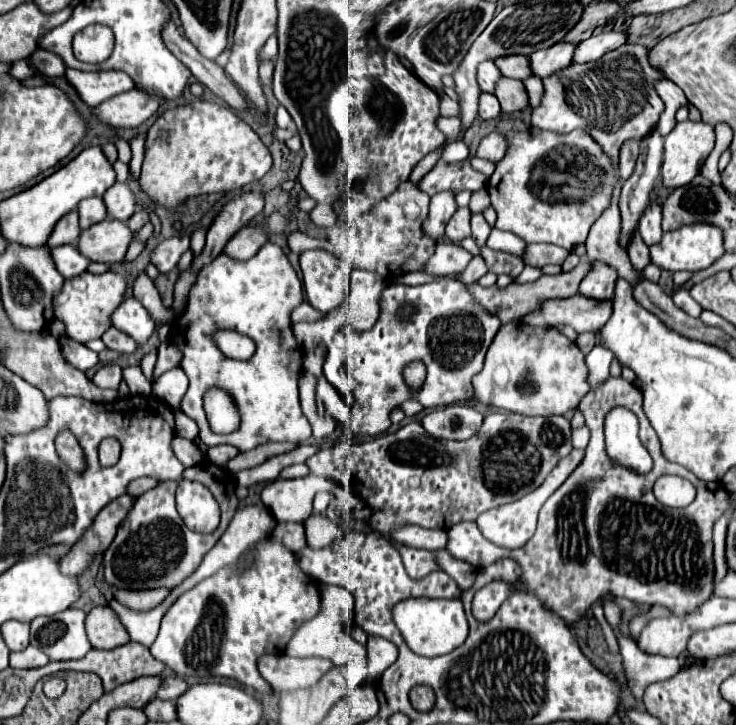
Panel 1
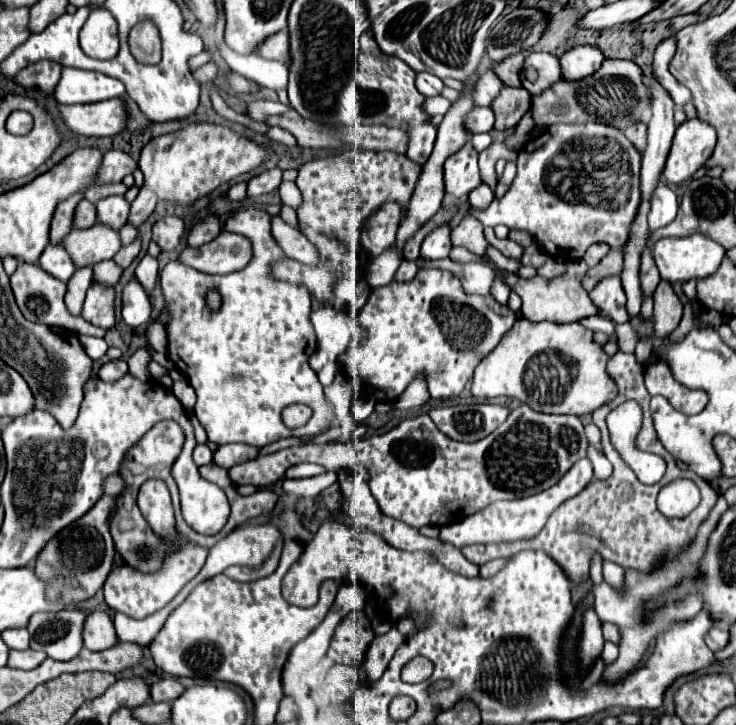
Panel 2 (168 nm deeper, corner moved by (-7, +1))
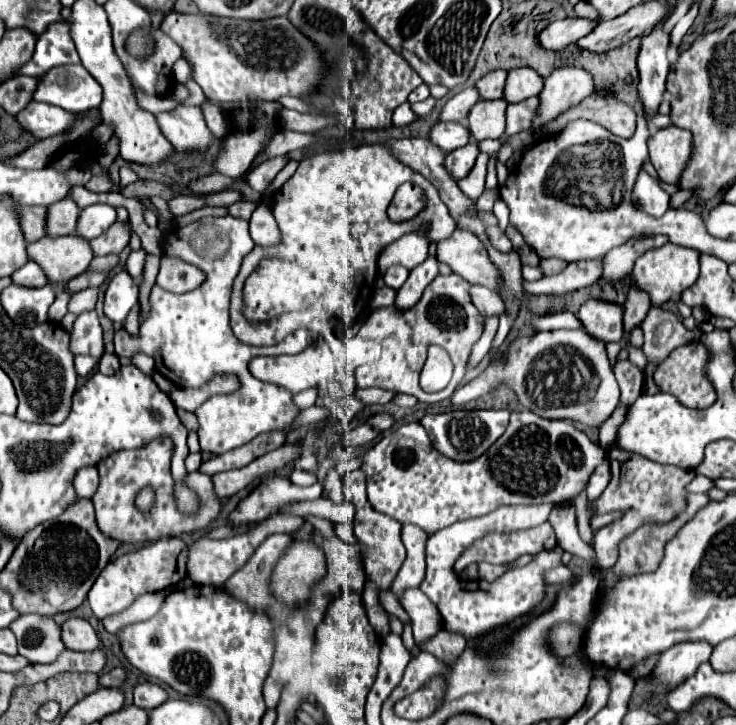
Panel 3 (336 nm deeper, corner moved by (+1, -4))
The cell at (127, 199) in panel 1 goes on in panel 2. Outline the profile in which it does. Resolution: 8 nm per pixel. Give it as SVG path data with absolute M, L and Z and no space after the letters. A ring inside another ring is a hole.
M111 195L101 199L97 205L97 221L119 231L129 215L129 203L121 195Z

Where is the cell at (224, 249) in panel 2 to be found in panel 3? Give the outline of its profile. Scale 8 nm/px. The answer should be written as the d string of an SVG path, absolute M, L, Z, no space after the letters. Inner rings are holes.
M163 256L161 258L161 268L159 268L159 276L157 276L157 284L169 292L189 292L201 286L201 282L205 280L205 272L199 270L197 266L183 262L181 258L177 260L175 256Z

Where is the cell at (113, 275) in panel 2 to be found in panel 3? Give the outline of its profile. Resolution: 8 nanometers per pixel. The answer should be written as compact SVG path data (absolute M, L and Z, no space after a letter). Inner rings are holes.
M85 288L85 290L75 292L69 302L69 312L77 314L77 312L93 310L97 304L97 294L99 294L99 288Z

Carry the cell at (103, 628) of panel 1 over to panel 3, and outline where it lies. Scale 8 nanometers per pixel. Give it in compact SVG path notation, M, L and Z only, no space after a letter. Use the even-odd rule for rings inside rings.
M69 618L63 626L61 626L63 634L63 642L69 650L77 650L77 652L91 652L99 648L99 638L97 632L93 630L93 626L83 620L83 618Z

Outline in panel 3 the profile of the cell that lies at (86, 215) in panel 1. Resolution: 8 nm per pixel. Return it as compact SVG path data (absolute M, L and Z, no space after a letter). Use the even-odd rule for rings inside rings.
M71 196L49 206L49 236L75 234L79 220L79 206Z

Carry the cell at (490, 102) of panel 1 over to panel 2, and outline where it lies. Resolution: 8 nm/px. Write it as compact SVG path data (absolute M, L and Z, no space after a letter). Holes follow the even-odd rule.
M475 107L469 111L469 115L465 115L465 131L469 135L491 131L493 121L493 111L489 107Z

